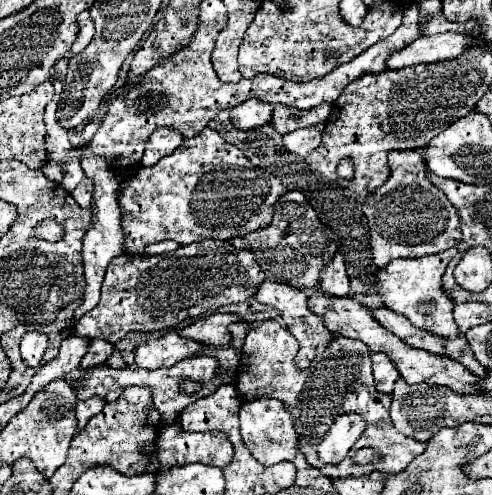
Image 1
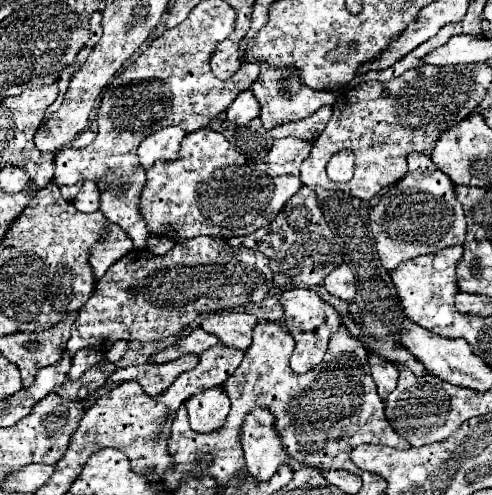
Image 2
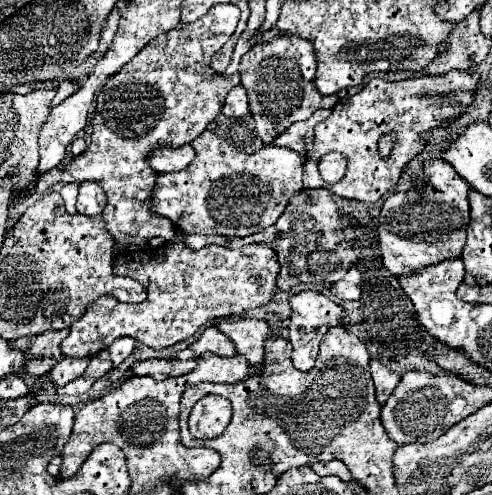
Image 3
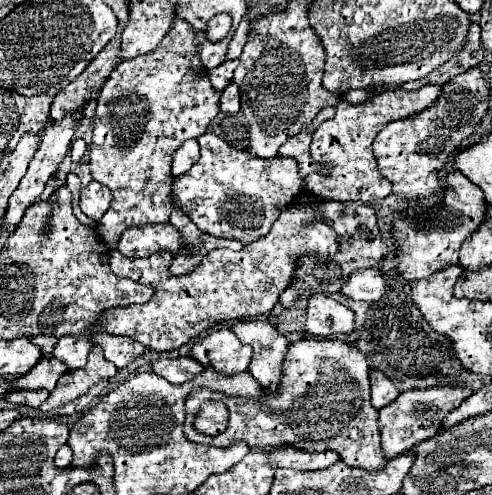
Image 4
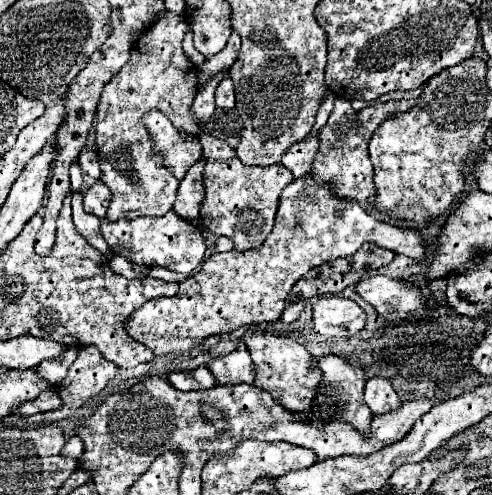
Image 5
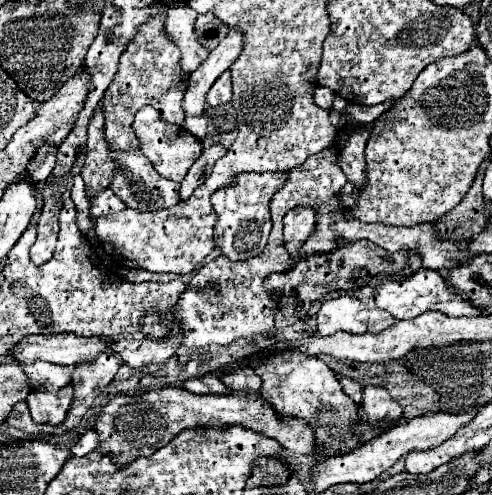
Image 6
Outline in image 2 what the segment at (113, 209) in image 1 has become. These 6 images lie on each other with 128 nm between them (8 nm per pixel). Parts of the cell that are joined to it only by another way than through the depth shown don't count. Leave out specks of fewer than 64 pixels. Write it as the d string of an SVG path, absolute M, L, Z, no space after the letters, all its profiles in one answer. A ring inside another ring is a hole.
M110 224L108 232L104 234L104 240L96 244L96 248L92 248L92 256L90 256L90 264L92 270L96 272L96 280L100 280L104 272L116 260L126 256L130 250L132 250L132 240L128 240L128 236L124 236L124 232L116 228L116 224Z

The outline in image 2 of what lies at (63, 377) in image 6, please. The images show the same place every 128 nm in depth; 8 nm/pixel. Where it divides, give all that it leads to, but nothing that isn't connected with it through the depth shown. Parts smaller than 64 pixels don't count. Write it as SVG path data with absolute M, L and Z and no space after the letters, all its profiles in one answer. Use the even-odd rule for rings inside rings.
M192 238L186 242L176 242L174 248L162 256L144 250L132 250L128 256L120 258L116 264L108 268L108 272L96 282L96 290L92 298L80 308L76 322L72 324L72 336L66 344L70 356L74 356L82 348L106 352L112 348L116 340L138 340L142 344L162 342L170 336L178 336L184 328L188 328L198 314L214 314L226 308L236 308L250 302L262 302L272 290L272 270L266 262L266 256L260 250L248 248L232 248L222 238ZM130 288L138 290L138 296L132 298L128 294Z

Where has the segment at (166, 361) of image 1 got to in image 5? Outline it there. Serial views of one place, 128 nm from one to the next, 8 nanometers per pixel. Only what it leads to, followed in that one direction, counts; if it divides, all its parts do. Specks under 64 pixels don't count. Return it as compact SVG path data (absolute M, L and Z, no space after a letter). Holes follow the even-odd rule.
M240 344L232 354L212 360L208 370L216 376L218 384L236 386L236 384L254 384L254 368L250 360L250 352L244 344Z

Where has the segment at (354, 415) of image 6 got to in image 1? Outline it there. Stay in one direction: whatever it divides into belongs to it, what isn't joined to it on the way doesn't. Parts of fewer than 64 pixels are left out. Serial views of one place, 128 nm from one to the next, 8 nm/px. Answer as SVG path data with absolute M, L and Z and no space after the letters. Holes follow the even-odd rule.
M210 314L186 328L180 330L182 336L200 340L206 346L228 346L232 342L232 334L228 332L230 324L242 322L238 314Z

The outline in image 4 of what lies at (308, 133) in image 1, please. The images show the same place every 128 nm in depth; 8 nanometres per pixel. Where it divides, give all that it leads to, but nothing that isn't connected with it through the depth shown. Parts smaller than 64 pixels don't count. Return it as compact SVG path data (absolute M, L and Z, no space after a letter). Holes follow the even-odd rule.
M202 134L198 138L198 144L200 144L200 160L184 176L174 178L174 184L172 184L174 204L178 204L182 212L188 214L190 220L202 232L212 236L232 238L246 246L262 238L264 234L268 234L278 214L290 204L292 196L296 196L302 190L302 178L298 176L296 162L292 158L282 158L282 156L276 156L272 160L260 160L260 158L248 156L246 150L232 148L216 134Z

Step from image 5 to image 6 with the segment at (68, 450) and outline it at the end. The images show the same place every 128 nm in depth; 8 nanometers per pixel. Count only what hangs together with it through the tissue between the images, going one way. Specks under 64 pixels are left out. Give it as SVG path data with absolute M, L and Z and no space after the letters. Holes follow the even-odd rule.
M88 430L88 432L82 434L82 438L72 446L72 454L76 454L76 456L84 456L84 454L96 450L98 444L100 444L100 440L98 440L98 432L96 432L96 430Z

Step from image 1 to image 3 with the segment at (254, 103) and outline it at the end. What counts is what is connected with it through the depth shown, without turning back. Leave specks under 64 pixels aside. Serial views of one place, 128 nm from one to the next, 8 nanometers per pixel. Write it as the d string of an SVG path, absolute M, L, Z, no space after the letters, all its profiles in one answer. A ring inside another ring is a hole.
M234 86L228 92L222 112L226 116L234 116L234 118L240 118L240 116L246 116L248 114L248 98L246 98L246 92L244 92L242 86Z

